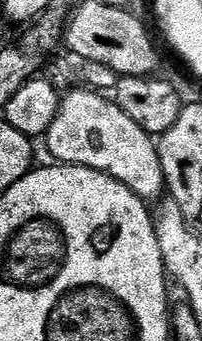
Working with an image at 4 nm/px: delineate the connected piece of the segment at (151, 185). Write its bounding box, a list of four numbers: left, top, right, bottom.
[43,87,166,203]

